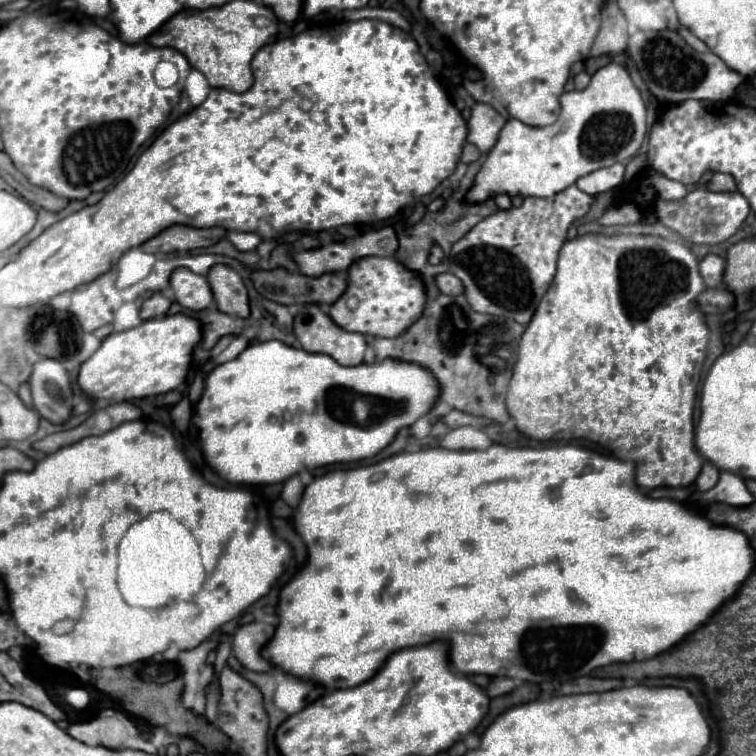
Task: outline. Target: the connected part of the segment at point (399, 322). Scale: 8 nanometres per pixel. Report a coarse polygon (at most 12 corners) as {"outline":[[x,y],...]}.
{"outline":[[386,256],[348,268],[329,310],[344,330],[396,338],[426,304],[422,278]]}

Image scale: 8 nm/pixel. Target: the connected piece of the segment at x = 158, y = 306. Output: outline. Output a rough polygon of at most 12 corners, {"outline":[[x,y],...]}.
{"outline":[[160,292],[140,308],[140,318],[160,318],[168,312],[172,300]]}

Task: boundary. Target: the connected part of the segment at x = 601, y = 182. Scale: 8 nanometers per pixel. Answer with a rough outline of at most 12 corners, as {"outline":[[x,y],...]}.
{"outline":[[624,164],[578,178],[582,192],[594,194],[616,188],[624,180]]}

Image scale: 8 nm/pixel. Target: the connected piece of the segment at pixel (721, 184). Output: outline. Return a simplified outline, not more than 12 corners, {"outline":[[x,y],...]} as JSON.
{"outline":[[714,174],[708,182],[712,192],[736,192],[730,174]]}

